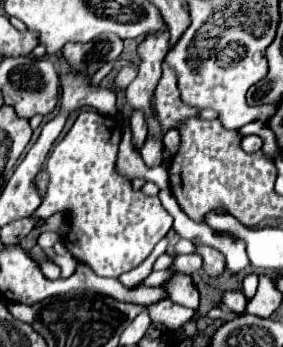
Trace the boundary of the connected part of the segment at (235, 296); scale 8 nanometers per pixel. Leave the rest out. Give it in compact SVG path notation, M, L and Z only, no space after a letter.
M228 290L228 292L224 292L224 294L222 294L220 306L230 308L232 312L240 314L240 312L244 312L244 308L246 308L246 298L244 298L244 296L242 296L242 292L238 292L238 290Z

